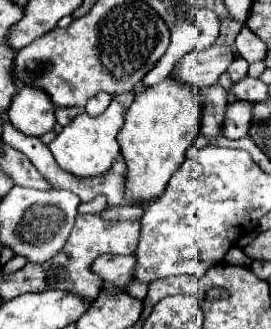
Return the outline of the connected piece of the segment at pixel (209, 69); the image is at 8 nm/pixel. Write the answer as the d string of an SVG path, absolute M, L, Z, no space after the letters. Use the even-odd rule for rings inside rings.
M211 45L209 49L191 51L183 59L179 59L171 75L199 89L211 87L227 71L227 67L231 65L231 59L235 59L235 53L231 53L229 47Z

